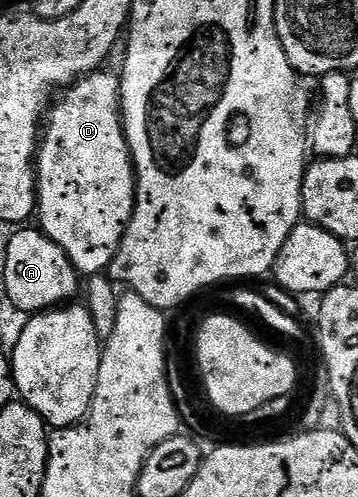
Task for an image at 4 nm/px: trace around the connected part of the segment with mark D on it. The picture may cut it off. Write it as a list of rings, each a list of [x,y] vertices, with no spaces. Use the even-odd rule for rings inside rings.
[[[115,72],[90,73],[63,90],[62,96],[47,114],[46,128],[34,164],[39,228],[54,243],[58,243],[62,251],[66,251],[77,273],[89,275],[105,272],[116,258],[136,206],[136,167],[132,164],[132,152],[128,150],[128,140],[124,134],[124,118],[120,112],[120,79]]]

